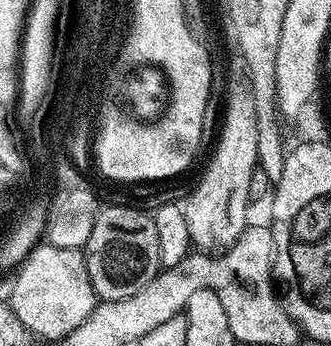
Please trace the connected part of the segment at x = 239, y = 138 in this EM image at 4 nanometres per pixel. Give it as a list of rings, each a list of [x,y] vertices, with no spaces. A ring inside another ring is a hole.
[[[249,97],[234,98],[224,106],[224,113],[220,118],[220,137],[213,147],[214,155],[202,174],[202,179],[194,186],[194,191],[187,196],[186,202],[181,203],[184,216],[188,220],[188,236],[191,243],[202,252],[225,252],[233,246],[239,234],[244,229],[242,217],[246,209],[251,209],[249,200],[249,185],[252,172],[260,166],[258,161],[258,125],[256,124],[256,108]]]

